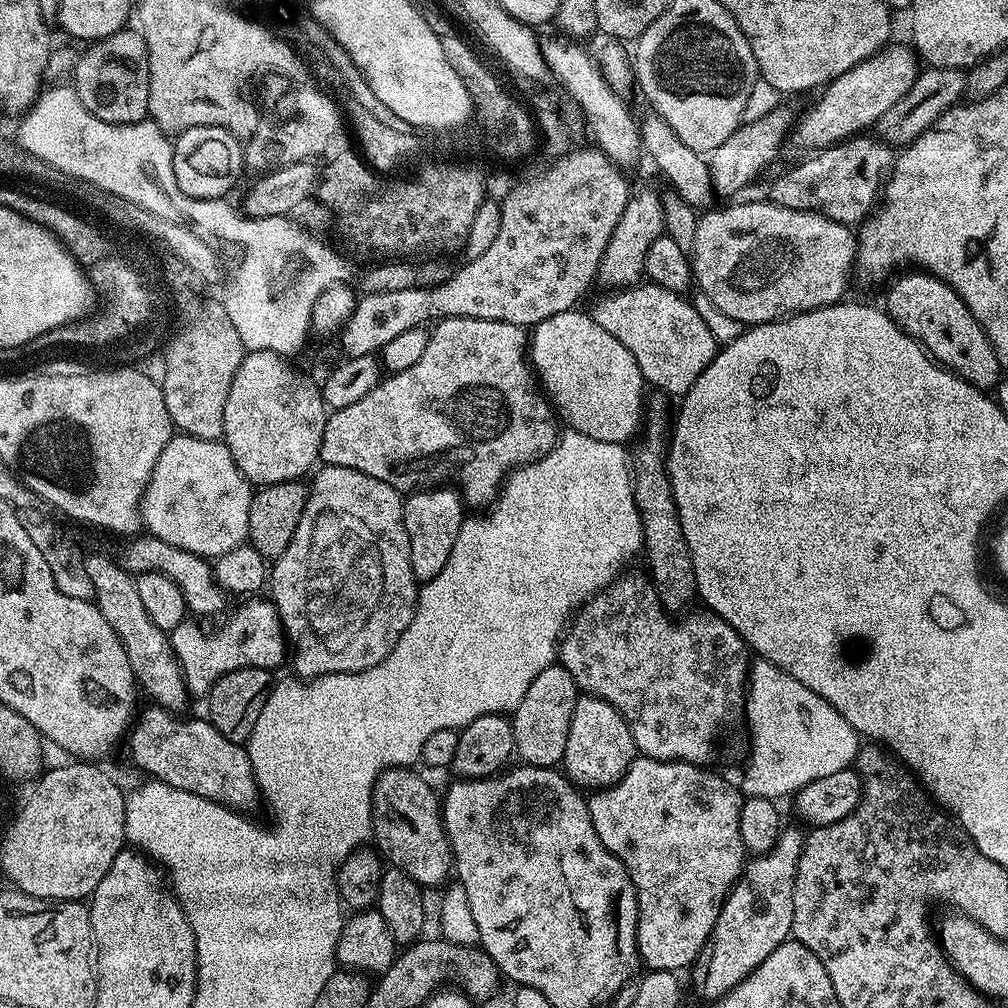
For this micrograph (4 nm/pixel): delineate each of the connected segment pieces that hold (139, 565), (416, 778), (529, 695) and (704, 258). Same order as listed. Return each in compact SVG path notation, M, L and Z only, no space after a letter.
M147 534L137 535L131 544L132 549L118 560L125 571L131 574L157 572L173 580L182 590L188 611L193 617L212 616L223 610L226 593L217 584L213 565L205 557L190 554L178 546L170 546L170 542L162 542L162 538Z
M411 767L388 768L372 788L372 830L374 844L391 867L400 868L425 889L450 876L450 845L444 830L438 792Z
M553 662L549 668L542 670L534 682L530 682L530 690L526 690L526 698L518 702L515 712L511 713L514 730L515 755L521 756L523 763L530 768L556 768L566 754L566 738L570 734L570 718L574 718L574 706L578 689L574 678L560 665Z
M764 198L764 200L748 200L745 204L736 203L740 202L729 203L732 204L729 208L713 207L711 210L705 211L697 219L694 248L690 255L695 287L697 289L700 287L699 291L702 295L710 298L710 302L714 302L714 306L718 306L718 310L722 310L722 314L734 318L741 326L769 324L772 320L783 320L785 316L796 316L799 312L809 312L810 310L825 308L831 304L839 304L845 299L844 291L848 288L848 279L853 279L854 276L856 245L858 243L857 233L849 225L834 222L817 212L790 210L786 206L778 206L772 203L771 199L768 198Z

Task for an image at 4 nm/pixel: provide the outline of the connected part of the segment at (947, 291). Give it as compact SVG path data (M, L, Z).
M905 272L908 272L905 276L897 275L887 285L888 293L882 304L888 317L906 335L918 341L936 363L943 364L956 376L969 380L975 388L995 389L1002 379L1002 369L982 326L974 318L974 314L970 314L966 302L958 298L958 294L945 280L939 280L929 272Z

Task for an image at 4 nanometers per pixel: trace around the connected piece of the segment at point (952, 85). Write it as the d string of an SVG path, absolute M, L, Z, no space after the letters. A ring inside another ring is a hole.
M925 67L917 71L914 86L882 114L874 125L874 132L879 139L889 146L907 146L914 143L926 130L930 130L938 122L938 118L951 108L961 103L965 95L965 73L959 68Z

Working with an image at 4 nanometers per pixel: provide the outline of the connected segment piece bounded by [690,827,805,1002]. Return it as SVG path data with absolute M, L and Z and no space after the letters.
M785 827L771 850L745 863L740 879L728 891L706 946L690 968L692 988L702 999L715 1002L725 996L792 936L794 882L804 838L803 831Z

